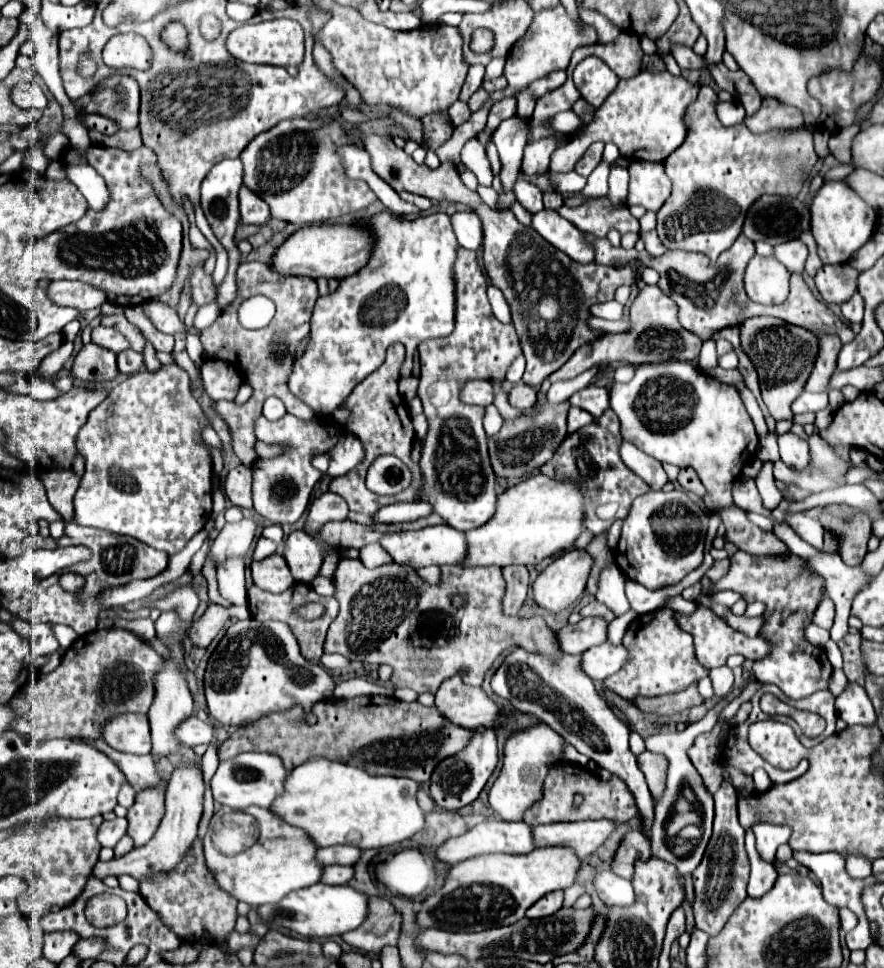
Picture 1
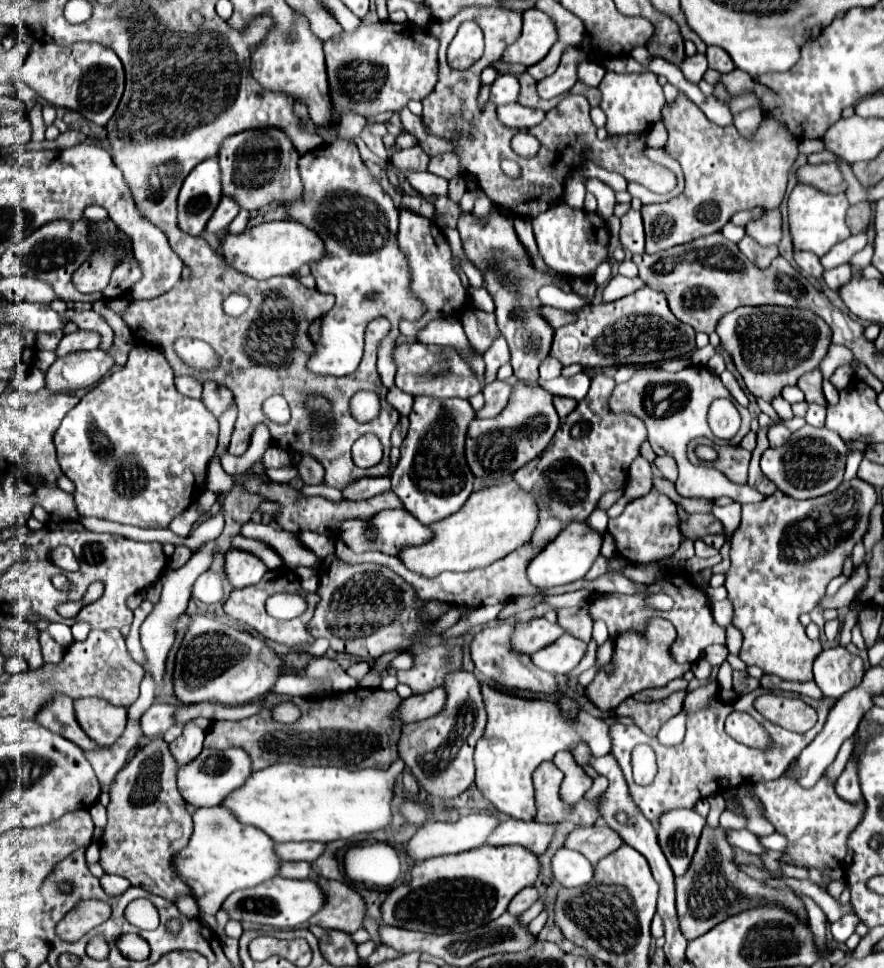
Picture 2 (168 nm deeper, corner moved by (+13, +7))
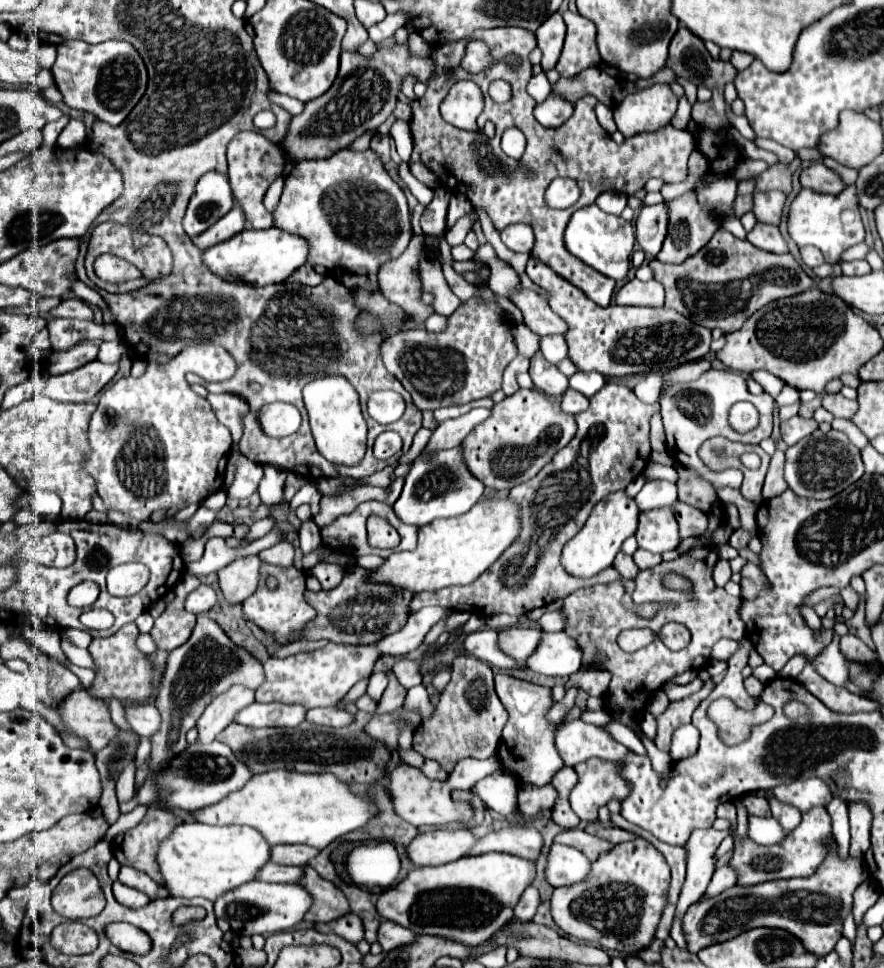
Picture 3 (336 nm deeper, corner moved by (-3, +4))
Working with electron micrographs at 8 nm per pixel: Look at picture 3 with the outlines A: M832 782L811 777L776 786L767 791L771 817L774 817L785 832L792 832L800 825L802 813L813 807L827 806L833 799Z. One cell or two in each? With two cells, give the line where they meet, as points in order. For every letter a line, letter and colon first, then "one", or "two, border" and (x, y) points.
A: two, border (771, 791), (769, 795), (771, 797), (793, 805), (801, 813)

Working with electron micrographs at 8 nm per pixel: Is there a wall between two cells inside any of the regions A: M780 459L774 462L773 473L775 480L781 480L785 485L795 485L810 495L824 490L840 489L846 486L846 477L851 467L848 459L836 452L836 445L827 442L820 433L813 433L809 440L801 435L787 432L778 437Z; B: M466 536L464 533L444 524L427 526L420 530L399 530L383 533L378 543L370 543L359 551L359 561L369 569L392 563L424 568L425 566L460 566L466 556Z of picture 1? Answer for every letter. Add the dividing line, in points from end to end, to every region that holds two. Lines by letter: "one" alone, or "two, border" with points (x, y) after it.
A: two, border (809, 440), (809, 456), (806, 466), (795, 468), (779, 459)
B: two, border (377, 543), (386, 552), (394, 562)

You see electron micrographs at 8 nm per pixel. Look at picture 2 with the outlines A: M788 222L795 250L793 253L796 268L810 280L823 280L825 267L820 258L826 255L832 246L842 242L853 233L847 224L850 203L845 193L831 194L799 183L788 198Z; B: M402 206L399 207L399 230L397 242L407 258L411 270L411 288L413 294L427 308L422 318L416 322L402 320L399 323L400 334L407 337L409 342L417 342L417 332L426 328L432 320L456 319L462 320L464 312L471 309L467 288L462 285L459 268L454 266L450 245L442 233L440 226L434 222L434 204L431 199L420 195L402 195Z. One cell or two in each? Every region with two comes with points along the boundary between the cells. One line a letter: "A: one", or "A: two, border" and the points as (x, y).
A: two, border (795, 250), (809, 250), (819, 258)
B: two, border (402, 206), (417, 213), (432, 219)

